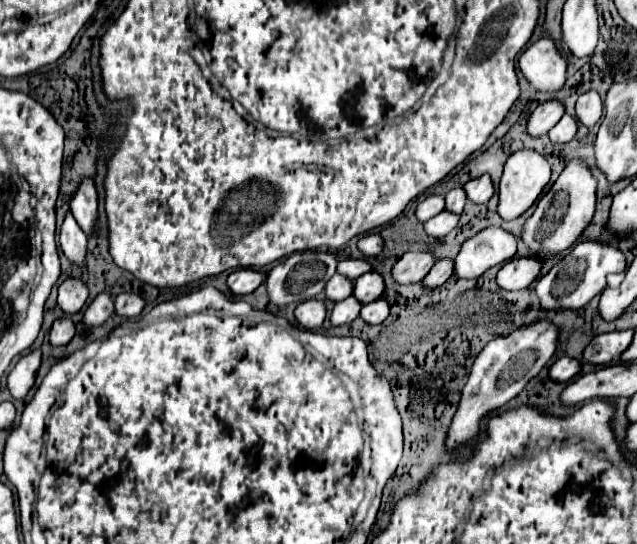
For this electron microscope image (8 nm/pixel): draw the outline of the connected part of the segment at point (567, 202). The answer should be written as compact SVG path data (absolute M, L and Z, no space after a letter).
M577 160L569 162L557 182L545 192L545 196L539 198L535 212L525 220L521 240L525 244L539 244L539 248L549 254L561 254L569 250L593 220L595 188L597 182L591 176L589 168Z

